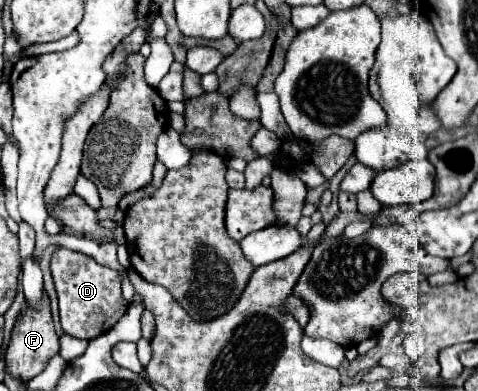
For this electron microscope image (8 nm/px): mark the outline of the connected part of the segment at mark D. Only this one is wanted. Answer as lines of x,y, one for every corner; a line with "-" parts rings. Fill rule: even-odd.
57,248
51,258
51,272
59,296
61,328
73,338
93,340
107,330
111,330
117,320
127,310
127,300
121,292
121,274
107,266
97,264
93,258
73,252
67,248

